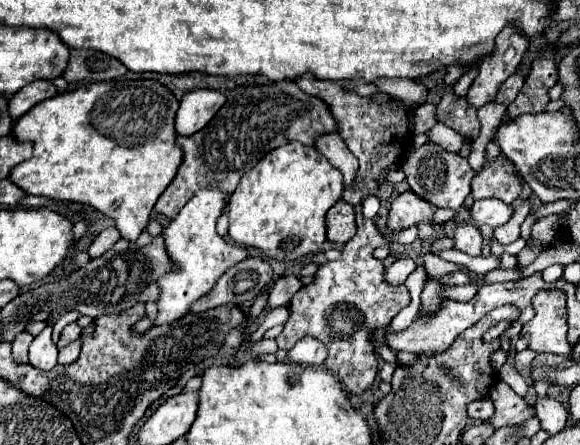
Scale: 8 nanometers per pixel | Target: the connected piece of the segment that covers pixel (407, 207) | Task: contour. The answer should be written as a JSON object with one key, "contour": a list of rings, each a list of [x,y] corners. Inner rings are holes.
{"contour":[[[413,192],[399,194],[391,202],[389,210],[389,220],[387,220],[387,230],[389,232],[399,232],[407,230],[411,226],[417,226],[417,238],[421,240],[431,240],[433,238],[433,226],[431,218],[437,208],[431,208],[431,204],[423,204]]]}

